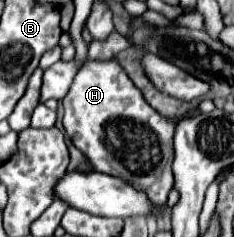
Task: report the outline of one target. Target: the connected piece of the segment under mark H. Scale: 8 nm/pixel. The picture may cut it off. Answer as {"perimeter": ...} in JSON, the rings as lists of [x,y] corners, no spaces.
{"perimeter":[[[87,61],[73,79],[71,89],[62,100],[64,108],[63,126],[71,141],[83,155],[87,155],[89,163],[95,171],[107,173],[113,177],[121,177],[129,181],[137,191],[145,191],[155,205],[163,205],[173,187],[173,131],[175,121],[167,121],[161,117],[141,95],[141,91],[133,85],[125,69],[113,61]]]}

